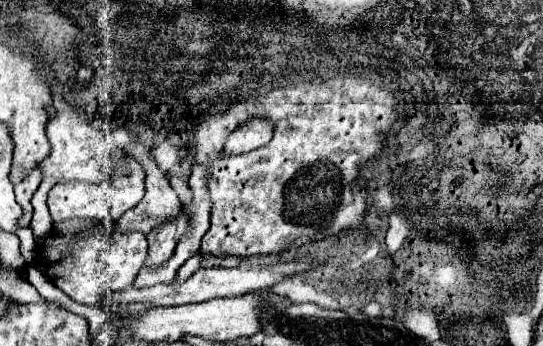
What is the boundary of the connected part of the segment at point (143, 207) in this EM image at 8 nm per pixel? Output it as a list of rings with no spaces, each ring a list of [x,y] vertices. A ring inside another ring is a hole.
[[[137,144],[137,150],[135,150],[133,156],[135,156],[137,162],[141,162],[141,166],[145,168],[145,174],[147,174],[145,190],[147,190],[147,194],[145,194],[145,198],[143,198],[133,210],[125,212],[123,218],[119,218],[119,220],[115,222],[115,232],[133,232],[133,230],[137,230],[137,232],[149,234],[149,230],[155,228],[157,224],[161,224],[161,222],[165,222],[165,220],[169,220],[169,218],[177,218],[179,208],[181,208],[181,202],[179,202],[177,192],[171,188],[167,174],[165,174],[165,172],[157,166],[157,162],[153,160],[149,146]]]

